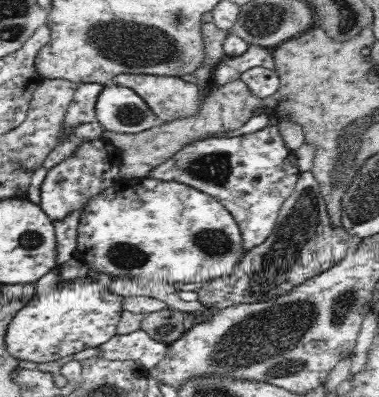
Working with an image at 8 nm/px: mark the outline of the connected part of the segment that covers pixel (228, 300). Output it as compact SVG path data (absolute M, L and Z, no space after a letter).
M311 171L300 172L294 192L283 202L281 206L276 226L272 229L270 236L254 248L244 253L240 258L236 271L229 277L222 277L220 280L214 279L198 284L182 284L182 290L192 290L198 294L199 300L205 308L226 308L237 304L252 304L254 302L266 302L266 300L284 296L290 292L294 286L300 286L308 278L314 278L317 274L322 274L325 270L330 270L337 262L345 256L353 254L360 246L363 238L352 236L342 226L332 225L327 214L327 202L321 193L321 186L316 182Z

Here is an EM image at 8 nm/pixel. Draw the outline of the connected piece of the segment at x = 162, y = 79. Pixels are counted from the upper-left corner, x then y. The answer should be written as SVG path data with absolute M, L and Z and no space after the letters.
M122 73L112 78L111 82L135 90L148 103L150 109L154 111L159 123L167 123L171 120L195 115L199 111L203 100L207 97L207 94L210 93L208 86L205 86L204 90L200 91L196 83L186 82L180 79L180 77L172 76Z

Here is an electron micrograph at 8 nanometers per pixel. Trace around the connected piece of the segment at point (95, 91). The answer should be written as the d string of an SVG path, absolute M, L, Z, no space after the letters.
M97 82L79 83L76 87L72 102L68 105L59 136L66 138L72 128L80 124L97 121L95 104L104 84Z

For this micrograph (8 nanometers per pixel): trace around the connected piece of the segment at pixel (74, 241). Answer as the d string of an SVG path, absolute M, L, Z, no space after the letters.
M74 210L68 212L62 220L53 221L57 238L57 266L60 267L68 260L75 258L76 246L78 246L78 224L81 213Z

